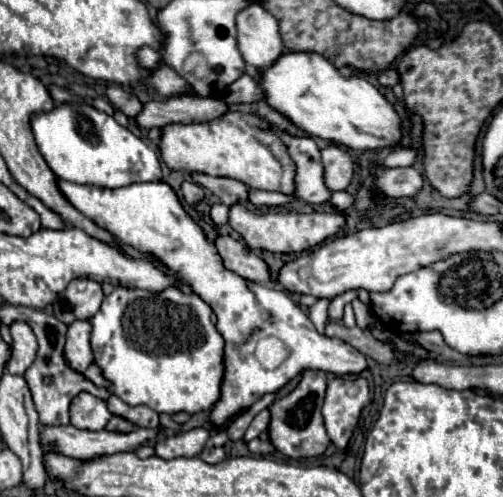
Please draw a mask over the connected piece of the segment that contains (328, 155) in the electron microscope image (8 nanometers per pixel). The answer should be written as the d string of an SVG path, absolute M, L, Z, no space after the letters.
M327 146L321 150L321 160L325 166L325 186L335 190L345 190L353 178L353 160L347 152L343 152L337 146Z

